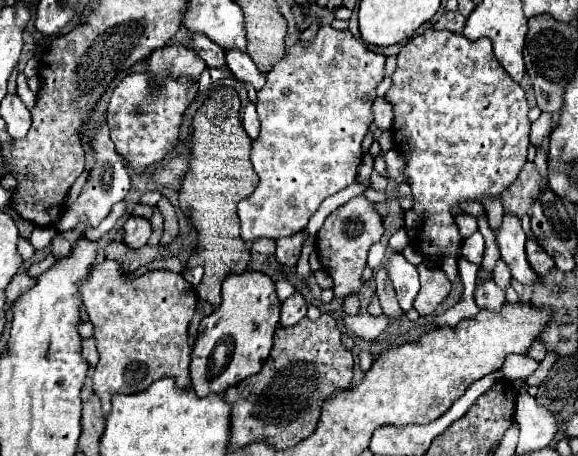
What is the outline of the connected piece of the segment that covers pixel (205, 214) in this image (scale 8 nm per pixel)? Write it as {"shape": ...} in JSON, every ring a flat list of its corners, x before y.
{"shape":[[216,87,208,93,208,97,204,99,202,107,196,111,194,119,192,119,192,167,188,177,182,181,182,189,180,189,180,207,182,211,192,217,192,223,198,231,198,251,190,257,188,261,188,269,192,267,204,267,204,277,202,277,202,285,196,287,196,293,200,299,206,299,212,305,220,305,222,301,222,281,230,275,230,273,244,273,248,269,248,261,250,261,250,251,244,245,242,237,240,237,240,223,238,223,238,201,242,201,244,197,252,195,252,191,258,185,258,175,250,163,250,137,246,135,244,127,240,125,238,119,240,113,240,99,236,91,228,91,228,87]]}

